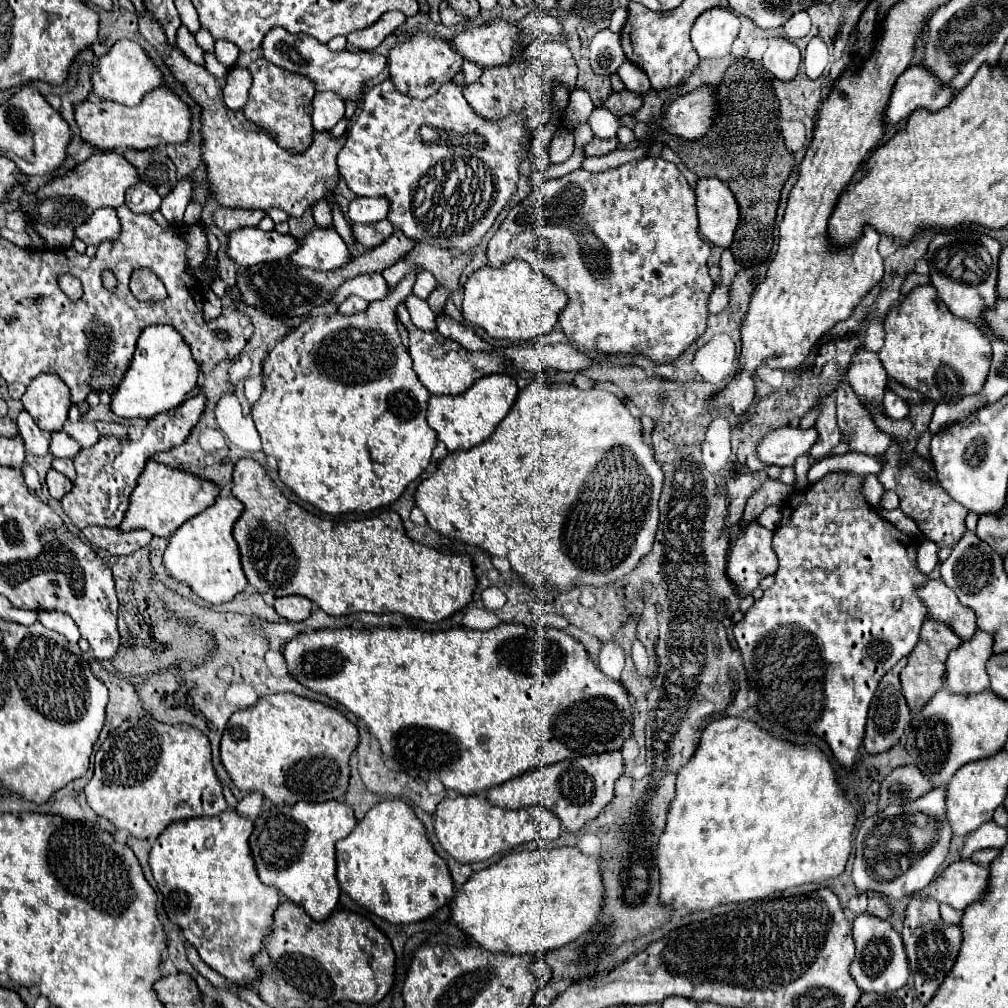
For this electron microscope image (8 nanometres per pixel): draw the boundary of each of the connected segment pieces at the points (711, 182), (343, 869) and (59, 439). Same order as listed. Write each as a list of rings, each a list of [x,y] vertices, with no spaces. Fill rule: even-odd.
[[[700,178],[694,192],[702,236],[714,246],[730,246],[740,214],[730,188],[716,178]]]
[[[402,800],[376,804],[354,832],[336,844],[336,878],[354,902],[392,924],[420,922],[454,896],[446,862],[434,852],[422,822]]]
[[[64,432],[52,434],[52,440],[50,440],[50,454],[54,454],[56,458],[72,458],[78,450],[80,450],[78,442],[74,442],[68,434],[64,434]]]

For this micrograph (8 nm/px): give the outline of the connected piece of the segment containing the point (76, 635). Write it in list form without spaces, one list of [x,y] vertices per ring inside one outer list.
[[[42,610],[38,620],[46,628],[50,628],[54,632],[60,632],[62,636],[66,636],[70,642],[78,642],[80,640],[80,630],[78,630],[76,622],[68,614],[62,614],[62,612],[56,612],[56,610]]]

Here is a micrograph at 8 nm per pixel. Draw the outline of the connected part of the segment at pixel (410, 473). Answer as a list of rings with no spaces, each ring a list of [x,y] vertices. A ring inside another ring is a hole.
[[[406,276],[404,280],[398,282],[398,286],[392,290],[392,296],[388,296],[388,300],[382,302],[372,302],[368,306],[368,310],[352,314],[352,316],[338,316],[338,314],[320,314],[320,316],[310,316],[306,318],[294,332],[290,332],[284,340],[280,340],[276,344],[276,348],[268,354],[268,358],[262,362],[262,368],[268,376],[266,380],[266,388],[262,392],[262,396],[252,404],[252,418],[256,424],[256,430],[262,438],[262,450],[268,456],[274,456],[278,460],[278,472],[280,472],[280,480],[294,492],[298,494],[302,500],[310,502],[312,506],[316,506],[318,510],[326,512],[326,514],[344,514],[344,512],[372,512],[378,508],[384,508],[392,502],[396,502],[396,498],[400,498],[400,494],[404,492],[404,488],[416,480],[424,468],[430,464],[432,458],[432,450],[438,442],[436,432],[428,426],[426,422],[426,402],[430,392],[424,388],[424,384],[420,382],[420,378],[414,374],[412,368],[412,358],[406,352],[402,340],[400,340],[400,332],[398,332],[398,324],[396,324],[396,306],[412,292],[416,276]]]

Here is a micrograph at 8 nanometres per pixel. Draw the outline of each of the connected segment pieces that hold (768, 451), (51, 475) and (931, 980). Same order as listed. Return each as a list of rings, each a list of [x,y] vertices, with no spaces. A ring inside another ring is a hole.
[[[780,428],[764,436],[762,444],[758,446],[758,456],[766,464],[776,466],[794,466],[798,456],[808,456],[810,448],[818,440],[816,428]]]
[[[54,468],[48,470],[46,484],[48,484],[48,492],[50,492],[50,496],[56,498],[56,500],[62,500],[62,498],[72,490],[72,482],[70,482],[64,474],[60,474],[58,470],[54,470]]]
[[[912,898],[906,910],[904,928],[902,928],[902,940],[906,946],[910,972],[914,978],[916,994],[922,1004],[928,1004],[934,996],[936,988],[942,984],[950,968],[954,966],[956,954],[960,950],[962,930],[956,924],[946,924],[938,914],[938,902],[932,898]]]

